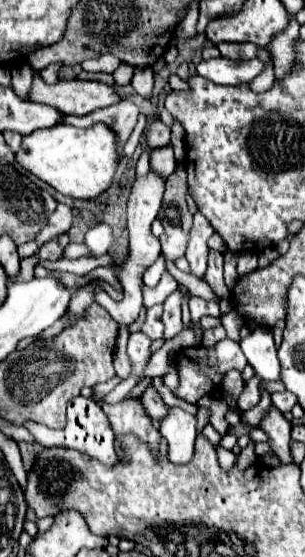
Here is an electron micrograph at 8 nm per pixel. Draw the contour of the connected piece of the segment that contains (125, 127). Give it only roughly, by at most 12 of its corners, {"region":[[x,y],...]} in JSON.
{"region":[[130,99],[90,115],[64,115],[62,123],[90,127],[106,123],[116,129],[120,145],[130,137],[138,105]]}

